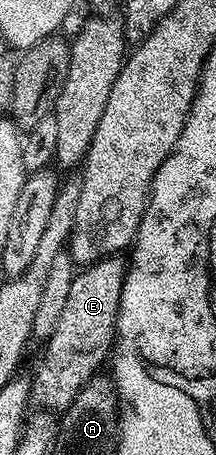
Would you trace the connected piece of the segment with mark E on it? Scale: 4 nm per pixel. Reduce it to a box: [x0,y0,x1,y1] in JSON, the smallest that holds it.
[32,256,127,412]

